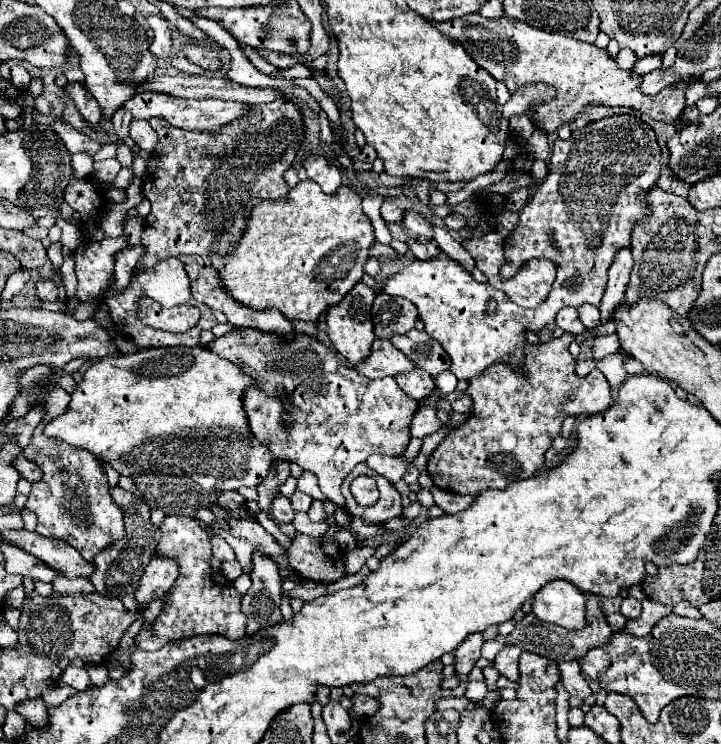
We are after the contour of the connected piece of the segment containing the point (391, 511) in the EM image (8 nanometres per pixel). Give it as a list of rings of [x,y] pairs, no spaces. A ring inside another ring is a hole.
[[[364,462],[364,464],[358,464],[358,466],[352,470],[352,474],[344,480],[344,484],[342,484],[342,494],[344,494],[344,498],[346,498],[346,510],[348,510],[348,514],[352,514],[352,516],[362,516],[366,522],[374,524],[374,522],[386,522],[386,520],[390,520],[390,518],[394,518],[394,516],[398,516],[398,514],[402,512],[402,496],[400,496],[400,492],[394,488],[394,484],[392,484],[390,480],[382,480],[382,476],[376,476],[376,474],[372,474],[372,478],[374,478],[376,484],[378,484],[380,498],[378,498],[378,502],[376,502],[374,506],[360,506],[360,504],[354,500],[352,492],[350,492],[350,482],[352,482],[358,474],[372,474],[372,470],[368,468],[366,462]]]

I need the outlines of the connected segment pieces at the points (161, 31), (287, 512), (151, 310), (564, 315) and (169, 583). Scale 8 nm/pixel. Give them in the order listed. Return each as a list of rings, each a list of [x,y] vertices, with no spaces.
[[[150,16],[148,24],[154,30],[154,42],[152,42],[150,50],[156,52],[158,58],[170,56],[170,52],[172,52],[172,38],[170,38],[168,22],[162,16]]]
[[[276,496],[276,498],[272,500],[270,510],[272,510],[272,514],[274,514],[274,518],[276,518],[278,522],[292,522],[292,518],[294,518],[292,504],[290,504],[290,500],[284,498],[284,496]]]
[[[148,296],[140,298],[136,314],[142,320],[142,324],[148,324],[160,330],[168,330],[168,332],[186,332],[200,318],[200,312],[192,304],[162,308],[158,302],[150,300]]]
[[[562,308],[556,314],[556,324],[572,334],[582,334],[586,330],[586,326],[580,322],[580,318],[576,316],[576,308]]]
[[[154,556],[140,578],[140,588],[136,590],[134,598],[142,604],[150,604],[152,600],[164,596],[176,582],[180,568],[176,560],[168,556]]]

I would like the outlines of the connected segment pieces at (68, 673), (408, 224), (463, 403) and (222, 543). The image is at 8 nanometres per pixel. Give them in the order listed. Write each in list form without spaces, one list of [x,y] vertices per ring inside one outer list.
[[[68,666],[64,672],[62,672],[62,682],[64,684],[70,684],[72,688],[76,690],[86,690],[88,684],[90,684],[90,676],[88,676],[88,670],[86,668],[76,668],[76,666]]]
[[[404,210],[404,218],[402,218],[402,226],[414,234],[414,236],[428,236],[432,238],[432,226],[430,222],[426,222],[418,212],[414,210]]]
[[[464,395],[462,398],[452,402],[451,407],[453,412],[459,412],[465,415],[470,415],[472,411],[472,400],[469,396]]]
[[[214,536],[212,538],[212,554],[214,554],[214,558],[216,560],[220,560],[220,562],[228,562],[228,560],[236,560],[236,554],[234,554],[234,550],[230,548],[230,544],[224,540],[224,538],[220,538],[220,536]]]

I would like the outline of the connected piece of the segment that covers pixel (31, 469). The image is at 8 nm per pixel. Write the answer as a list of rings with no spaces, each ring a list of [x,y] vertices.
[[[18,454],[18,458],[14,460],[14,466],[18,468],[18,472],[20,472],[28,482],[36,482],[36,480],[40,480],[40,478],[42,478],[40,468],[38,468],[34,462],[26,460],[22,454]]]

